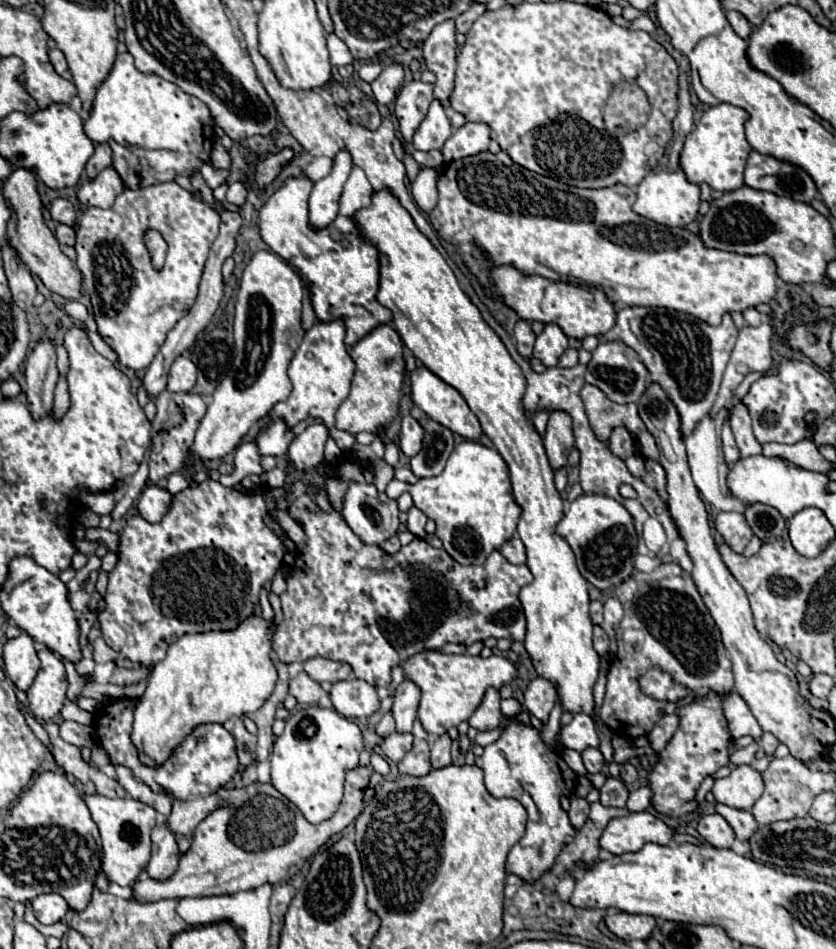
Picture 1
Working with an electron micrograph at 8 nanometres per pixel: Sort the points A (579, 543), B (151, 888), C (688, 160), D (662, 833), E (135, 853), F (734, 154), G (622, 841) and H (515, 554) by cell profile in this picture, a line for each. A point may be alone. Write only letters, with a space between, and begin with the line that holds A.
A
B
C F
D G
E
H

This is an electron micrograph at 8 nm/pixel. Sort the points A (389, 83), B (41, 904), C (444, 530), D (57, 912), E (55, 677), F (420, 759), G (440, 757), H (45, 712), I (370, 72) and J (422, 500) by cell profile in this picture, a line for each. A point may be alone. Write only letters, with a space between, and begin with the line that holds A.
A
B D
C J
E H
F
G
I

